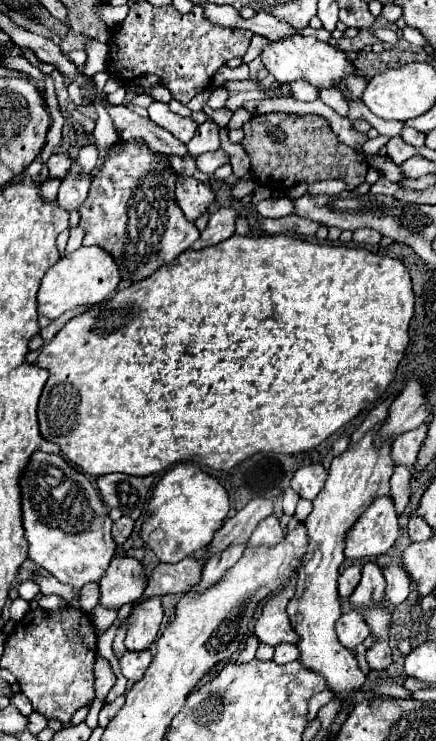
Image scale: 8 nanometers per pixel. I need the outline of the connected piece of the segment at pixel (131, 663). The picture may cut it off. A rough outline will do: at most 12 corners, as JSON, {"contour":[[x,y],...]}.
{"contour":[[149,650],[125,652],[121,674],[139,682],[153,660]]}

